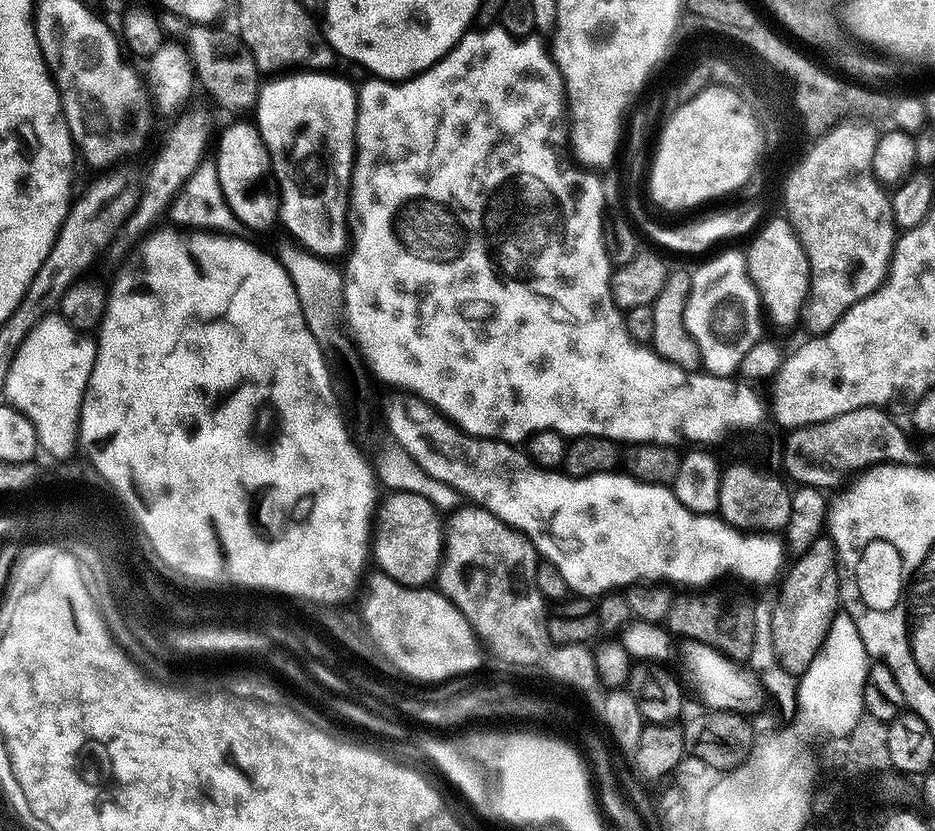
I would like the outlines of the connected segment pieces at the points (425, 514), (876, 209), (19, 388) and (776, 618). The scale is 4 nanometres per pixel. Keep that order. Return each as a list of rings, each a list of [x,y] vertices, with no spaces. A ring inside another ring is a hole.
[[[392,492],[385,495],[374,521],[371,553],[383,575],[394,578],[407,588],[422,588],[437,579],[444,558],[446,520],[430,501],[419,494]]]
[[[842,119],[841,125],[830,131],[827,140],[821,141],[808,160],[795,170],[783,192],[787,201],[782,208],[791,208],[792,220],[795,221],[792,231],[796,233],[810,266],[808,297],[800,312],[799,323],[804,324],[805,333],[814,336],[828,332],[840,321],[842,314],[850,310],[850,306],[862,302],[862,298],[874,294],[874,290],[880,288],[888,275],[892,250],[898,239],[892,201],[885,185],[881,184],[874,172],[874,146],[878,128],[867,124],[864,121],[867,119],[856,119]]]
[[[49,314],[42,318],[42,322],[38,322],[38,326],[34,326],[34,330],[30,330],[30,334],[26,334],[26,342],[22,342],[22,346],[18,346],[18,354],[14,354],[14,362],[10,362],[10,370],[6,374],[6,386],[2,389],[7,403],[13,408],[17,408],[22,414],[26,414],[26,418],[30,418],[30,422],[34,426],[34,430],[38,434],[38,442],[41,449],[46,453],[49,452],[57,462],[64,462],[73,455],[72,451],[77,451],[78,441],[80,439],[80,411],[82,410],[82,402],[84,401],[84,391],[90,382],[90,370],[94,370],[94,358],[96,357],[96,342],[91,335],[79,332],[74,326],[70,326],[70,322],[66,322],[63,316],[59,314]]]
[[[828,534],[819,536],[814,542],[814,546],[799,553],[795,560],[796,565],[792,569],[790,569],[791,567],[787,569],[788,577],[786,577],[786,572],[783,577],[784,586],[776,597],[773,614],[773,640],[774,654],[777,655],[777,660],[785,671],[791,674],[802,674],[808,669],[810,662],[814,662],[814,654],[818,654],[818,650],[830,630],[830,622],[841,611],[840,569],[836,558],[836,546]]]

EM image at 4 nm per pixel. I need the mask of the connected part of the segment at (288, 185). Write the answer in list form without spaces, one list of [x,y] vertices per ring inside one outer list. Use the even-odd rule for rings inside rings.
[[[292,70],[265,79],[254,105],[254,123],[272,160],[270,176],[274,184],[276,180],[278,189],[279,223],[284,223],[285,230],[292,235],[289,237],[301,248],[325,258],[343,257],[349,247],[348,194],[352,190],[352,167],[356,165],[358,88],[334,73],[332,70]]]

